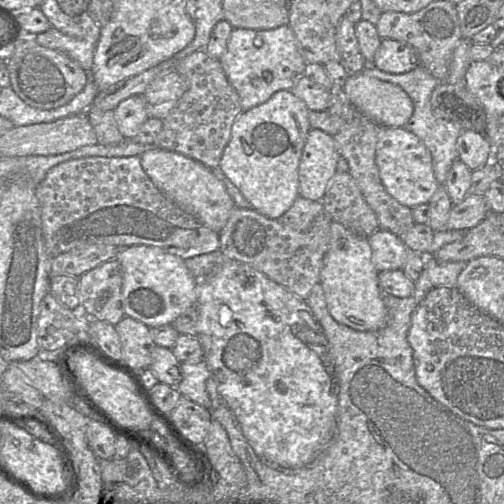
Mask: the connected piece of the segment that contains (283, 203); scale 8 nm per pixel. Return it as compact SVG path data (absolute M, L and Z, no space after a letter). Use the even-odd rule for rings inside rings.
M280 90L266 102L243 110L231 128L231 138L225 146L219 168L251 204L252 209L270 219L280 218L299 196L298 169L307 135L311 129L310 110L292 90Z

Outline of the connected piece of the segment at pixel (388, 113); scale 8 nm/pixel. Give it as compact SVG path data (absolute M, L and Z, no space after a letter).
M349 73L343 90L359 111L384 128L405 127L413 115L413 102L398 85Z

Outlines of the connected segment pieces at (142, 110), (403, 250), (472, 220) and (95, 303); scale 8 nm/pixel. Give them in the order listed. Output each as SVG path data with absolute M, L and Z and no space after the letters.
M134 95L121 101L114 109L114 117L123 137L134 138L148 118L143 95Z
M379 228L368 236L368 241L372 249L372 261L378 272L403 268L410 250L399 236Z
M468 194L463 201L452 206L446 230L468 230L479 224L489 212L484 195Z
M110 259L78 278L81 311L90 319L116 325L125 316L122 305L122 268L117 259Z

